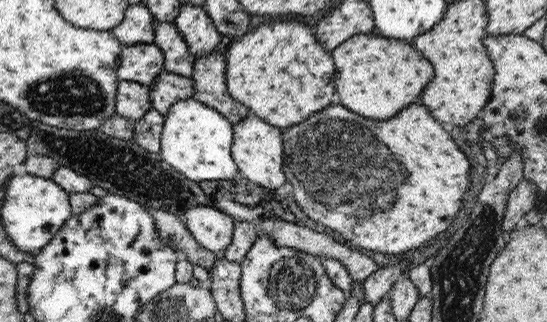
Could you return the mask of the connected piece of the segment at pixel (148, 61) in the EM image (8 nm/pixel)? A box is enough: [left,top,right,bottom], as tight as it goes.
[116,43,163,88]

